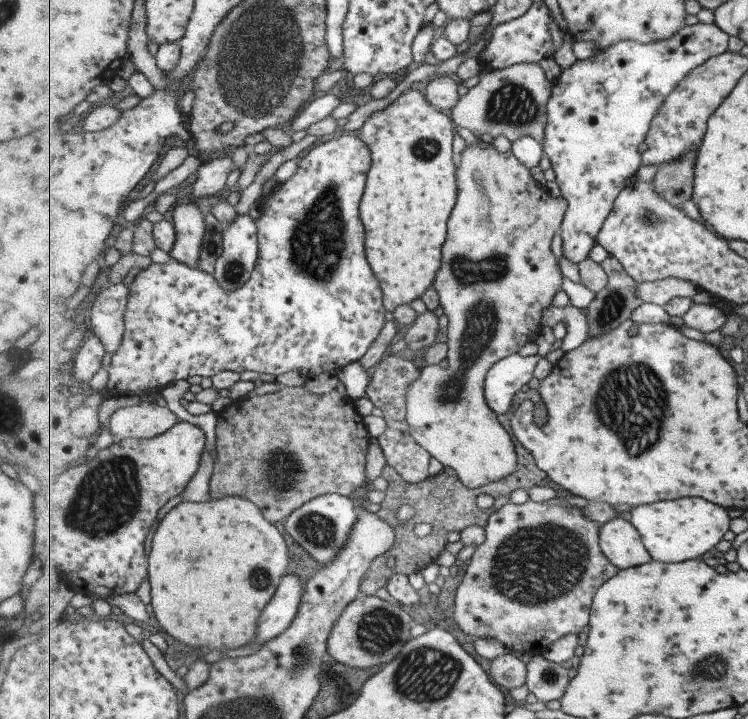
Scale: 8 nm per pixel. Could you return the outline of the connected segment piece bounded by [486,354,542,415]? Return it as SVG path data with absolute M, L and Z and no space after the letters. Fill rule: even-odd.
M514 354L491 368L486 378L486 399L496 413L509 412L515 395L535 377L535 368L541 359L538 354Z

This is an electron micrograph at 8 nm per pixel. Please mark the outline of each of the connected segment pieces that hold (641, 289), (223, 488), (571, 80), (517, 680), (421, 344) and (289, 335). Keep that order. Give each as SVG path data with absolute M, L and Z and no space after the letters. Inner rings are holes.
M673 276L655 282L639 283L635 290L643 302L661 304L663 308L675 297L693 298L702 291L703 288L699 288L699 284L693 284L691 280L679 280Z
M285 387L274 393L266 393L258 396L252 394L244 399L234 401L221 412L217 414L216 424L216 448L214 451L214 472L210 480L211 496L215 500L221 500L228 496L240 496L254 502L263 514L273 524L275 522L283 522L291 512L295 512L297 508L301 508L305 502L323 496L323 494L337 493L343 496L353 496L359 488L367 485L367 452L369 452L371 444L371 436L367 430L367 424L363 420L363 415L355 408L354 399L352 399L346 392L339 392L336 388L330 393L315 394L302 387Z
M716 22L687 25L671 40L655 44L641 44L637 41L619 42L607 50L598 50L588 59L579 60L569 70L562 72L553 85L551 100L547 105L547 128L544 151L552 162L555 180L567 199L569 207L560 230L562 256L579 265L590 258L591 250L598 243L599 232L607 217L614 211L619 195L635 182L635 174L641 168L639 148L646 144L651 124L658 116L667 96L671 96L697 67L710 58L730 50L731 37Z
M513 651L492 660L490 671L492 680L503 690L513 690L527 682L527 665L523 660L519 660Z
M433 310L418 315L415 324L412 324L405 335L407 353L411 350L423 350L435 344L439 334L439 316Z
M346 131L336 138L314 146L298 164L296 173L284 183L277 192L268 196L268 200L262 208L262 215L258 221L259 235L259 258L253 274L239 290L227 292L213 274L203 272L199 267L191 268L186 264L181 264L172 259L165 264L154 261L145 269L141 269L139 274L130 284L131 296L127 304L125 316L124 342L121 348L112 355L108 368L110 377L107 384L106 395L137 395L143 398L145 395L159 392L169 384L175 384L181 380L187 380L199 375L213 377L219 372L233 370L233 372L257 372L257 374L271 374L271 376L281 376L285 372L297 370L303 376L319 376L319 374L336 375L339 370L348 364L357 362L363 358L374 346L375 340L382 334L383 327L386 326L387 309L383 302L382 281L375 276L374 268L371 268L370 260L366 255L366 228L364 227L361 215L362 198L366 191L368 175L371 164L374 162L370 145L358 134L358 132Z

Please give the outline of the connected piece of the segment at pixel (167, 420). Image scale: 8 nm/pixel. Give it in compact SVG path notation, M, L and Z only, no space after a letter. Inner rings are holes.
M141 401L137 405L117 409L110 416L108 428L114 441L149 440L171 430L179 421L166 406Z

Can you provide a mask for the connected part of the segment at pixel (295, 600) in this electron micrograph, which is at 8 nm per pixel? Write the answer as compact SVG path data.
M295 573L283 576L278 591L259 620L259 636L255 642L263 645L283 634L295 620L303 604L303 594L305 590Z

